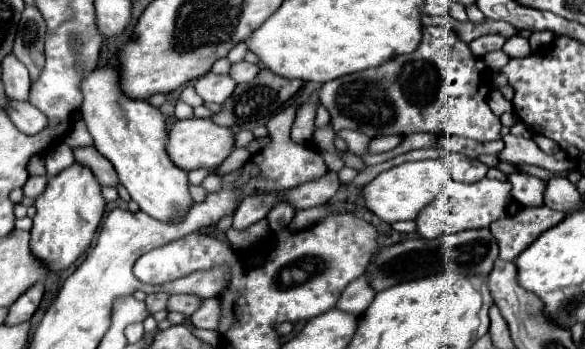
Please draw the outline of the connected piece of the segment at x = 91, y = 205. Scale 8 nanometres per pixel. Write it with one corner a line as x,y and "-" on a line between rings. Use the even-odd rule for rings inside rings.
75,163
49,179
45,193
37,197
35,207
37,215
33,217
29,245
33,257
39,259
53,273
69,269
91,247
95,231
101,223
105,209
101,185
85,165

